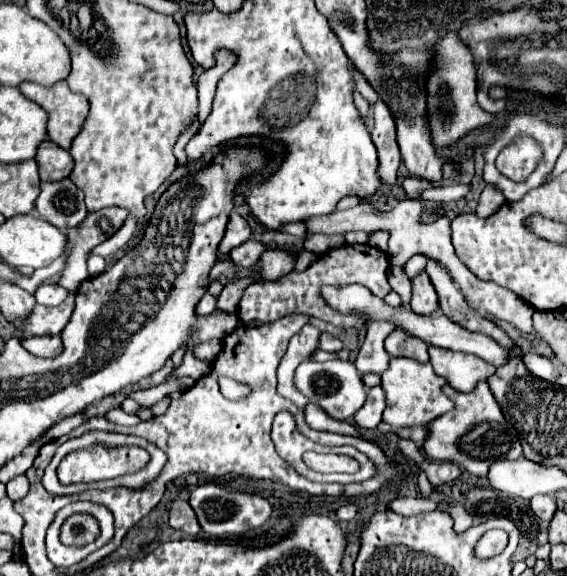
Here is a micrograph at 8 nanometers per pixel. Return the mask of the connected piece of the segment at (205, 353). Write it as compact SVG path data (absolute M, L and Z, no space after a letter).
M213 339L197 345L194 349L194 355L199 359L212 361L222 349L223 342L221 340Z

